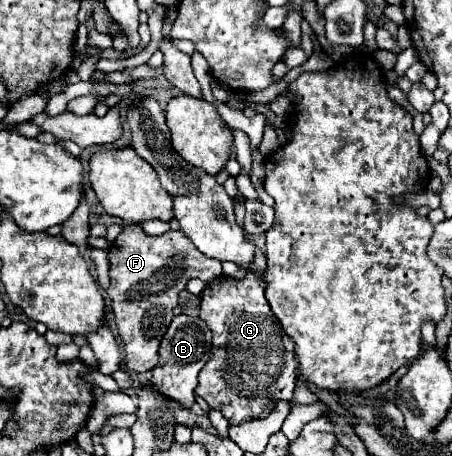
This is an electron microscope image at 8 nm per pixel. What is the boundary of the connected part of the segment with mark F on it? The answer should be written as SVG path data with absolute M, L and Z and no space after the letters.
M125 225L109 249L111 285L107 295L117 321L117 331L125 345L125 367L133 373L151 371L159 361L159 343L173 319L177 295L187 281L199 277L209 283L221 277L221 261L203 255L181 229L171 229L159 237L147 235L141 225Z

